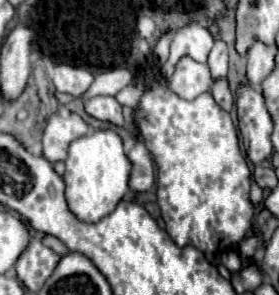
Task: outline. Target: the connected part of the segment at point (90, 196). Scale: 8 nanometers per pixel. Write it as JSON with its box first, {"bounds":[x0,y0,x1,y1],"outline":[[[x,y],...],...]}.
{"bounds":[65,131,131,223],"outline":[[[95,131],[91,135],[85,135],[81,139],[75,139],[69,147],[69,157],[65,161],[65,197],[69,211],[85,223],[97,223],[99,219],[107,217],[117,203],[123,199],[123,195],[129,189],[129,173],[131,163],[123,151],[121,137],[111,131]]]}

